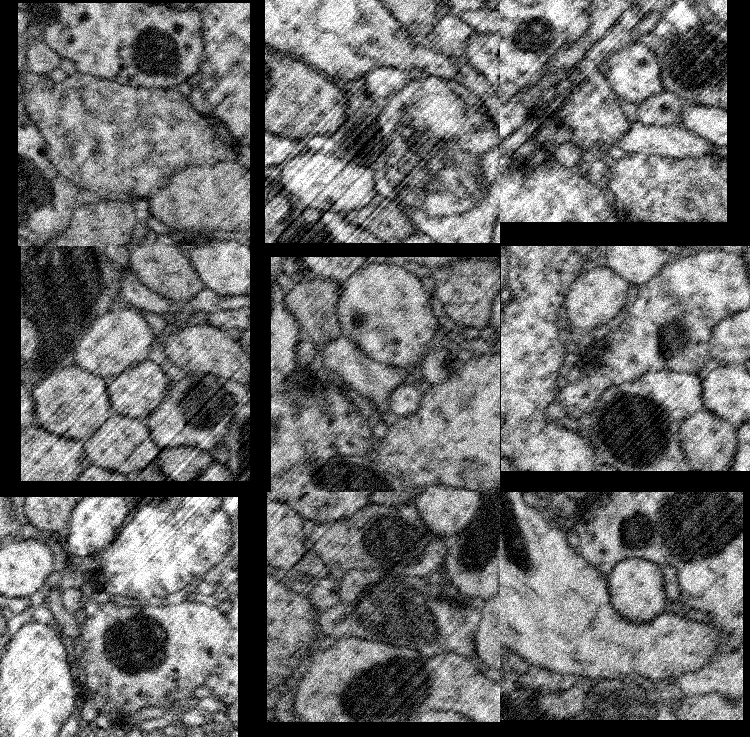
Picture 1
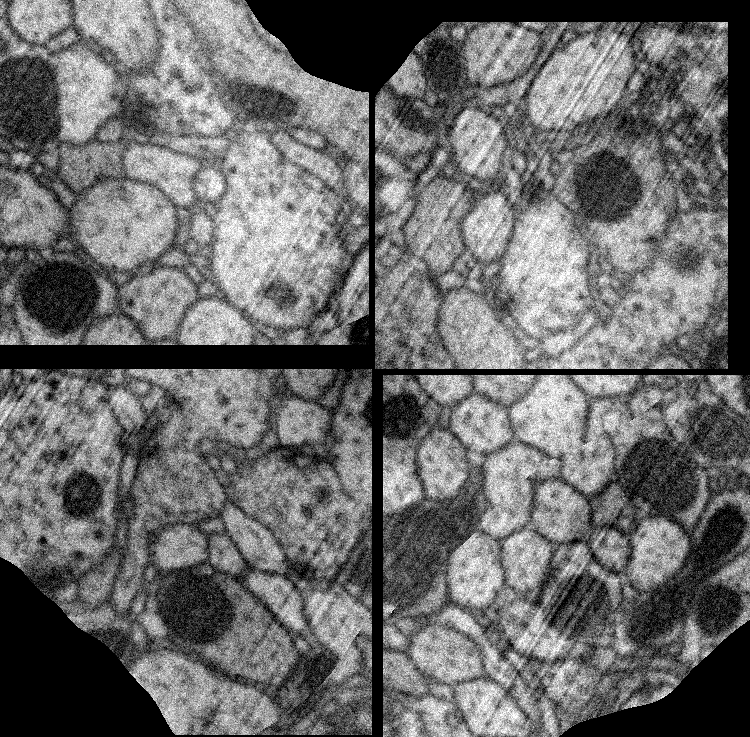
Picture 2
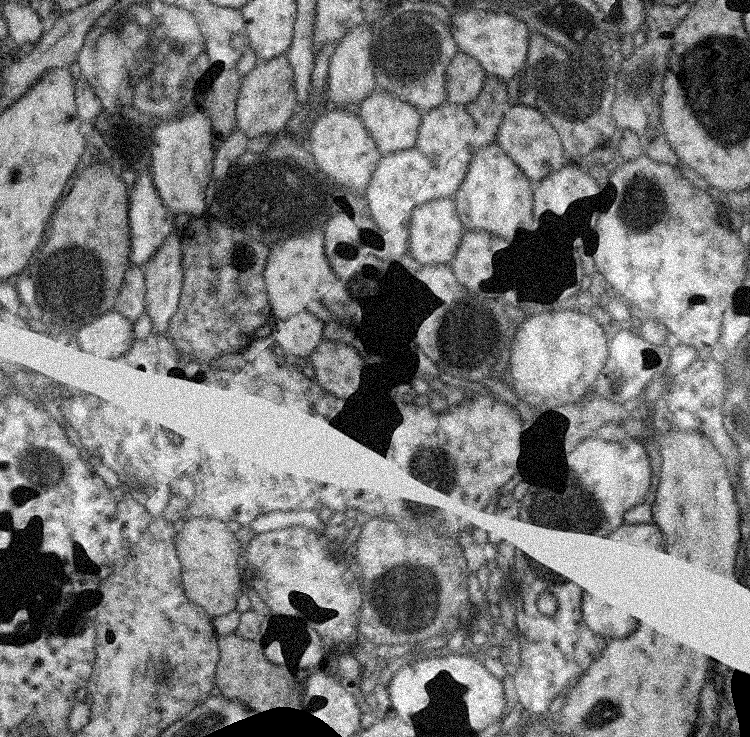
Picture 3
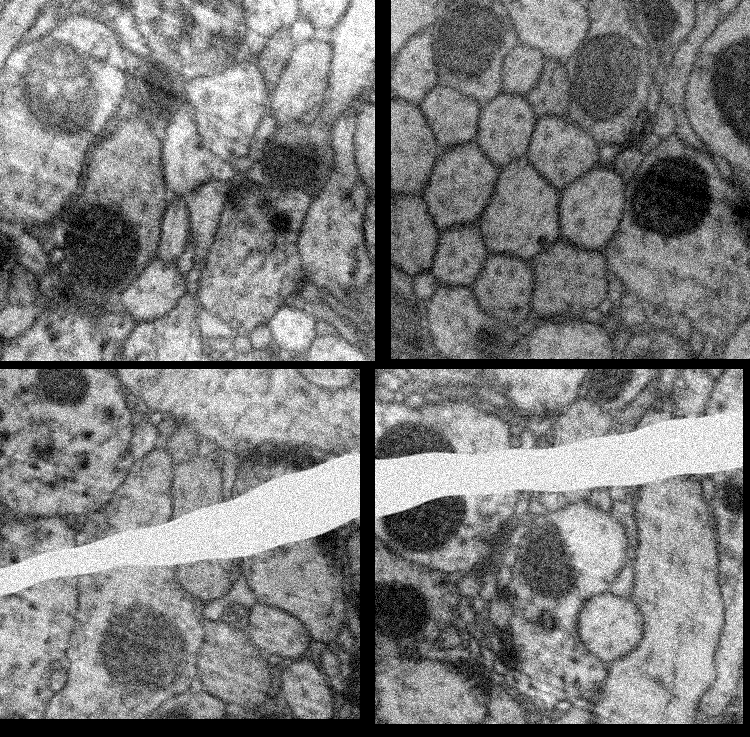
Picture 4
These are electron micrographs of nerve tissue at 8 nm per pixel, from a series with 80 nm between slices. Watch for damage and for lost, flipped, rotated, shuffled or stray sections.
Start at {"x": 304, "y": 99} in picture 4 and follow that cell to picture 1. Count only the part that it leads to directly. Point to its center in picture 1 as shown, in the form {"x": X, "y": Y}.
{"x": 165, "y": 269}

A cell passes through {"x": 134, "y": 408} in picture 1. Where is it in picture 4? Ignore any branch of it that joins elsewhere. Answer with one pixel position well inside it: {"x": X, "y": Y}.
{"x": 454, "y": 119}

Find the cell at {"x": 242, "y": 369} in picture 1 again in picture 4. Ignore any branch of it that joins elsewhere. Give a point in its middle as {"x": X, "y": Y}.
{"x": 414, "y": 74}

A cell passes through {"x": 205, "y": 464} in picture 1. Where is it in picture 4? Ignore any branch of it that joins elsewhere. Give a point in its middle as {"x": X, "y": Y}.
{"x": 522, "y": 69}

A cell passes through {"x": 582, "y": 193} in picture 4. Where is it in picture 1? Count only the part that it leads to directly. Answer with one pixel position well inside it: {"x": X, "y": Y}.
{"x": 272, "y": 533}

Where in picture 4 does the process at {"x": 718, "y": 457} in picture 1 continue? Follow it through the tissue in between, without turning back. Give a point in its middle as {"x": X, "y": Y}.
{"x": 503, "y": 287}

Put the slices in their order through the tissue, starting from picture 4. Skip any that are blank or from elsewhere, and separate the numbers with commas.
4, 3, 2, 1

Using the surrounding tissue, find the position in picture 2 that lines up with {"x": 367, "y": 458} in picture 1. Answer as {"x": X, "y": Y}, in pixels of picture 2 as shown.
{"x": 234, "y": 118}

